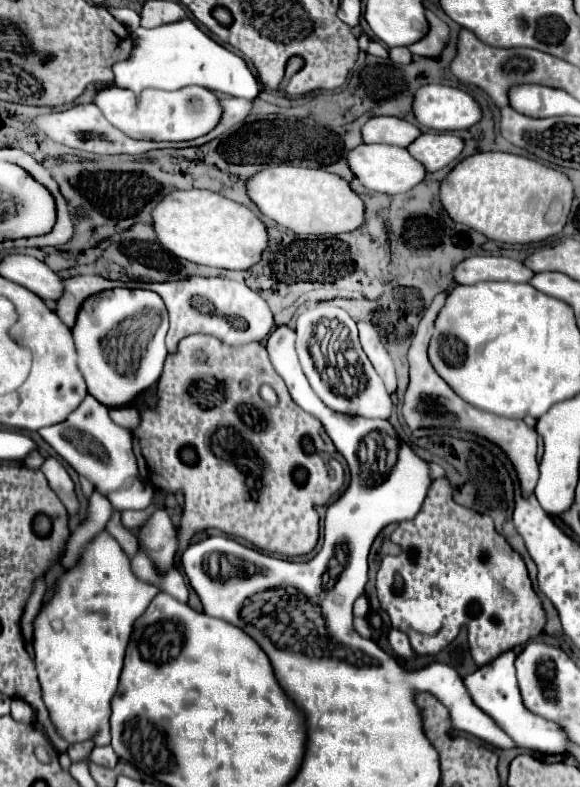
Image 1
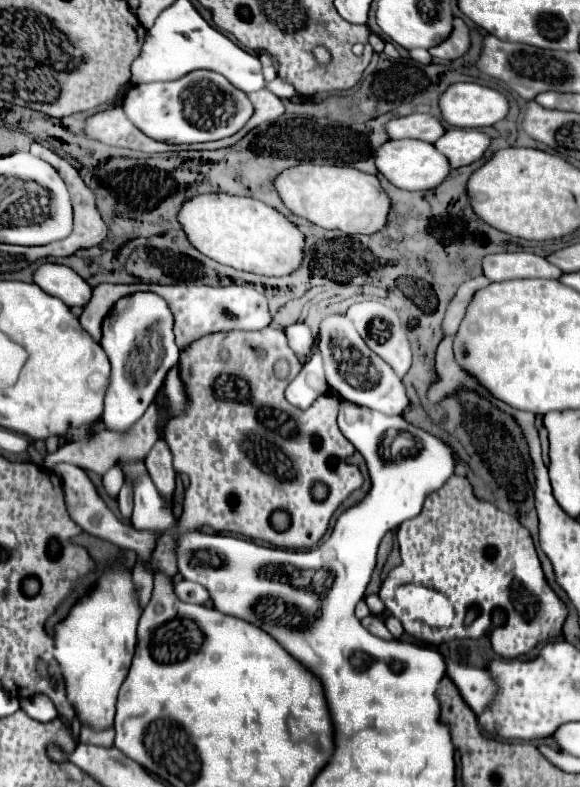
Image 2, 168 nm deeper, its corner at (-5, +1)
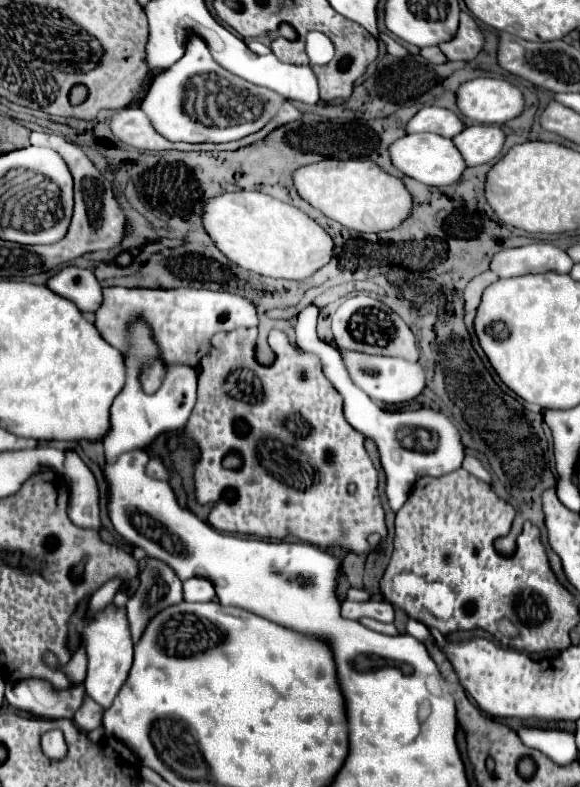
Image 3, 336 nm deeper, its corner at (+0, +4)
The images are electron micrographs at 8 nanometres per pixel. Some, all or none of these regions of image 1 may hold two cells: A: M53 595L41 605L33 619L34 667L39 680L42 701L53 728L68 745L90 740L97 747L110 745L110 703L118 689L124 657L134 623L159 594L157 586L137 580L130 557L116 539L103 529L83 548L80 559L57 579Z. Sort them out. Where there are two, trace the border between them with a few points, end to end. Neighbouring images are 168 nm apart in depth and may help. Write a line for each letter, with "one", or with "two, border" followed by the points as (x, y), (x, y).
A: one

